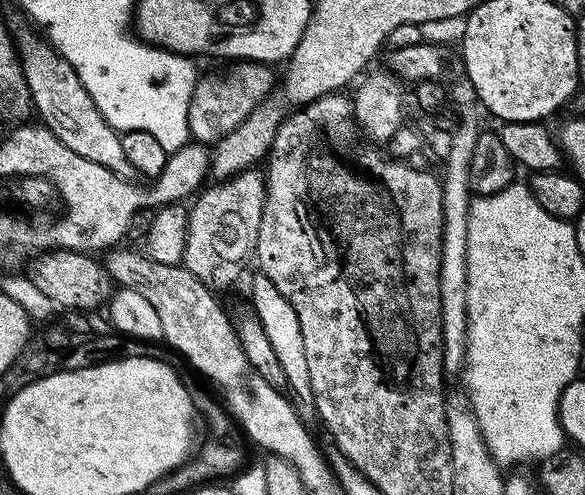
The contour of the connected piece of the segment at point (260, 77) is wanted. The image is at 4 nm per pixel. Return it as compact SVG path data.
M241 62L233 72L221 78L198 79L188 104L188 130L190 137L200 145L213 146L219 139L229 135L250 115L250 112L266 98L277 84L277 75L266 63Z

